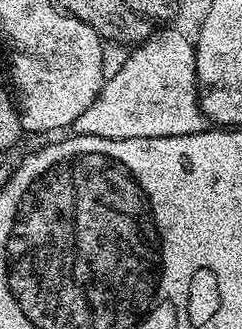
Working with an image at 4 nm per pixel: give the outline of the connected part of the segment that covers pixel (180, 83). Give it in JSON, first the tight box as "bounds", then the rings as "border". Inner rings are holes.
{"bounds":[71,32,206,140],"border":[[[159,32],[125,55],[122,70],[107,77],[94,102],[74,118],[71,135],[121,140],[170,138],[205,131],[206,117],[198,99],[193,41],[188,41],[180,32]]]}

